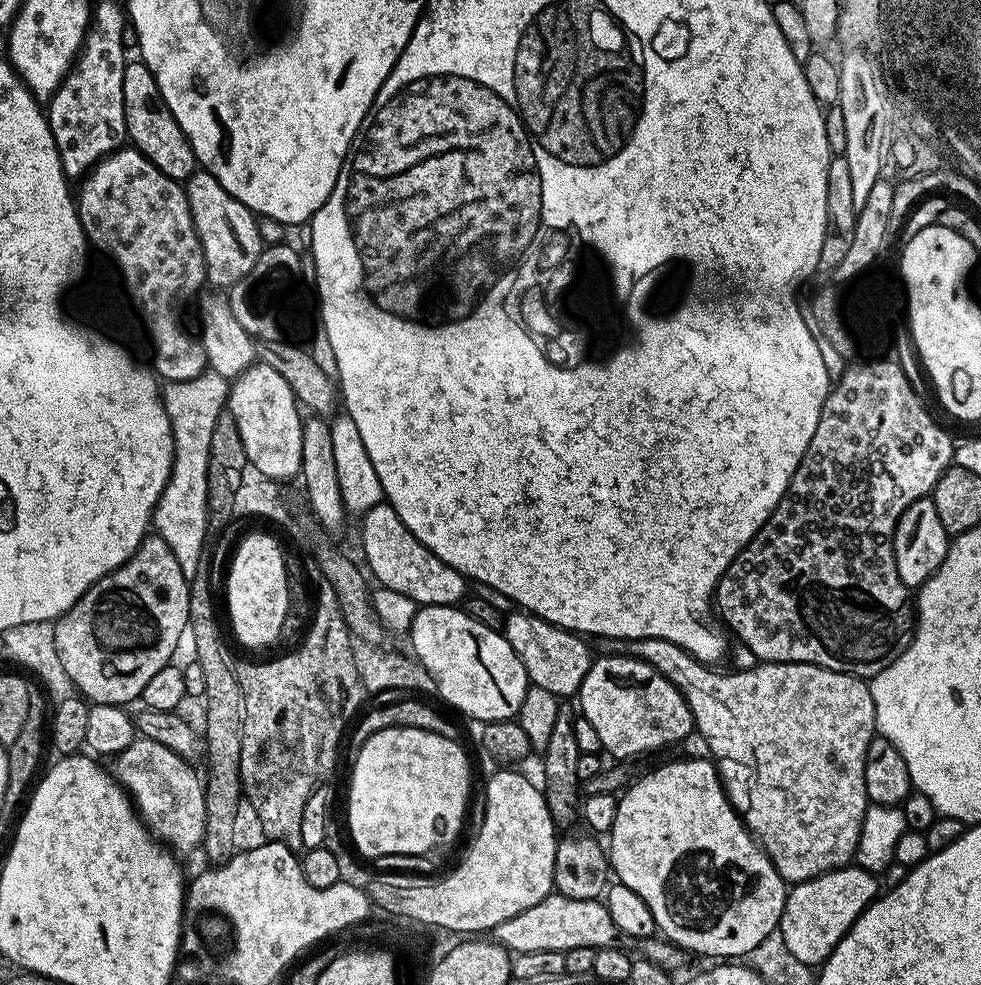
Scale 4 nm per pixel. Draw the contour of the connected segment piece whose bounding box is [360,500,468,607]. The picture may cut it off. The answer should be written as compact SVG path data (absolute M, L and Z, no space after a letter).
M387 501L371 507L361 515L360 540L369 573L381 587L410 597L418 606L446 605L453 607L467 595L467 579L453 567L446 566L424 543L418 542L397 512Z

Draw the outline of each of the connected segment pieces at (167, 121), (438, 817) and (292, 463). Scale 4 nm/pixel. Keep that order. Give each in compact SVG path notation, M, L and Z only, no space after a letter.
M139 58L129 59L124 65L122 74L122 102L126 110L127 139L131 147L139 150L143 156L150 158L162 174L170 178L186 182L198 170L198 161L182 126L178 126L178 118L166 106L166 98L162 98L162 90L158 90L158 82L154 82L154 74Z
M387 728L374 734L360 747L354 757L356 765L352 768L352 785L348 788L348 828L352 831L352 840L356 848L364 856L420 856L447 840L452 840L460 832L464 824L464 811L468 808L468 787L472 784L472 772L468 769L468 756L460 749L455 740L439 736L426 730L413 728Z
M252 366L236 376L230 384L226 408L237 423L248 462L271 481L282 482L291 476L292 479L299 477L302 462L301 409L290 386L274 369Z

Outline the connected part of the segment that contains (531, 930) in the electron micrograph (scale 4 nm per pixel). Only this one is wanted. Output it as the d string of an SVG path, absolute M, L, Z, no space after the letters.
M549 894L542 898L542 902L514 914L514 918L506 918L506 922L490 930L490 936L512 954L534 954L534 950L565 953L578 950L578 946L611 948L621 939L618 926L614 926L614 918L610 918L607 903L566 898L559 894Z

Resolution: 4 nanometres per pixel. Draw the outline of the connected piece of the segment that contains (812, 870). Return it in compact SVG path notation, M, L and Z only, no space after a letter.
M607 638L599 641L599 651L604 654L616 654L621 651L623 655L633 656L639 660L645 660L650 666L654 666L667 678L682 694L685 702L692 711L692 722L697 733L704 735L708 743L711 759L716 770L720 774L720 782L728 793L728 801L732 807L740 813L748 831L756 837L761 848L772 860L778 874L789 885L801 884L803 880L812 880L815 876L821 876L823 872L835 872L838 868L851 865L856 855L858 838L862 830L862 818L866 814L870 803L866 794L866 750L870 742L877 735L876 711L874 710L874 698L868 689L867 679L852 676L849 672L839 672L823 668L817 664L770 664L767 662L753 663L751 668L740 668L736 672L716 672L715 667L702 664L686 652L682 646L674 642L666 642L666 638L642 638L641 640L625 640L623 644L618 640Z

